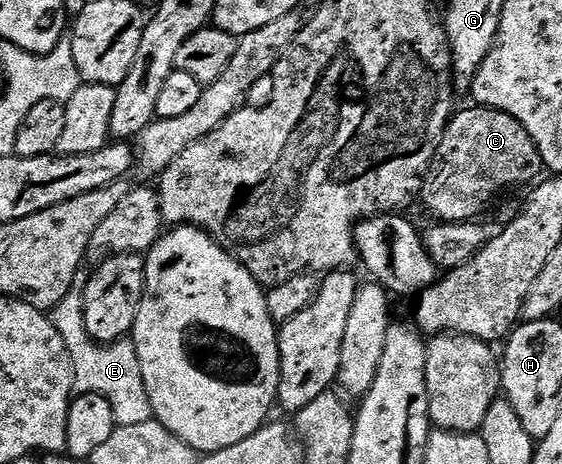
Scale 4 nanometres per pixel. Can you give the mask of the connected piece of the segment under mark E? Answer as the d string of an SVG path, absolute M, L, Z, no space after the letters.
M72 287L62 303L55 306L53 320L61 339L65 339L65 347L71 356L75 372L74 392L96 393L109 399L116 426L137 427L137 423L152 420L151 400L147 394L145 379L141 375L141 363L137 359L134 340L114 341L112 345L101 345L94 341L85 327L83 290L79 287Z

